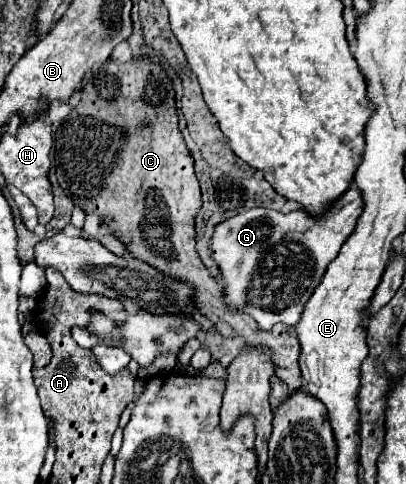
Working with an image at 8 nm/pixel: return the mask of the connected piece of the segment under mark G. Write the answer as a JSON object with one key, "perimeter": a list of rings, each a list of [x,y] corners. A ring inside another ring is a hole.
{"perimeter":[[[352,183],[348,191],[320,215],[310,215],[306,209],[280,213],[274,209],[254,207],[248,209],[246,213],[240,213],[236,217],[218,223],[214,227],[208,251],[220,269],[220,277],[224,279],[224,301],[236,311],[248,313],[264,331],[270,331],[276,323],[296,325],[300,321],[306,301],[318,287],[320,277],[326,271],[326,265],[338,255],[342,241],[346,241],[346,237],[352,233],[360,213],[362,213],[362,197],[356,185]]]}

